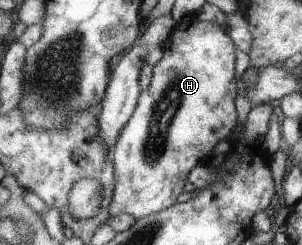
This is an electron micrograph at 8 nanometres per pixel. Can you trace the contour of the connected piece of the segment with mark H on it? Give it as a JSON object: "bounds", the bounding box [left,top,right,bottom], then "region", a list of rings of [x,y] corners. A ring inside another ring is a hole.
{"bounds":[108,19,243,219],"region":[[[196,19],[183,30],[181,26],[175,27],[164,50],[164,56],[153,66],[151,84],[142,89],[138,108],[112,149],[117,184],[108,208],[110,216],[131,214],[140,219],[173,206],[187,186],[189,172],[197,164],[211,161],[215,146],[223,140],[229,140],[235,128],[243,128],[235,108],[239,90],[235,68],[237,48],[225,26]]]}

